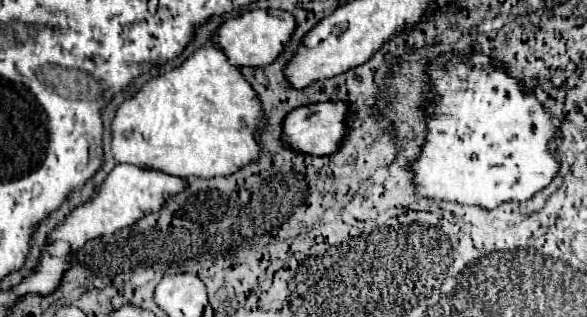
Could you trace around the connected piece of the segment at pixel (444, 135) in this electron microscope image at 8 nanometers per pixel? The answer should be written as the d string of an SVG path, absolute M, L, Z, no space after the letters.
M475 52L471 62L461 62L459 56L437 60L429 74L439 100L429 106L427 116L431 118L427 118L427 142L421 148L421 156L411 164L421 196L477 204L491 210L501 202L529 200L553 180L559 166L551 144L559 134L559 120L547 114L533 94L525 94L523 86L515 78L511 78L505 70L493 70L493 60L481 52Z

